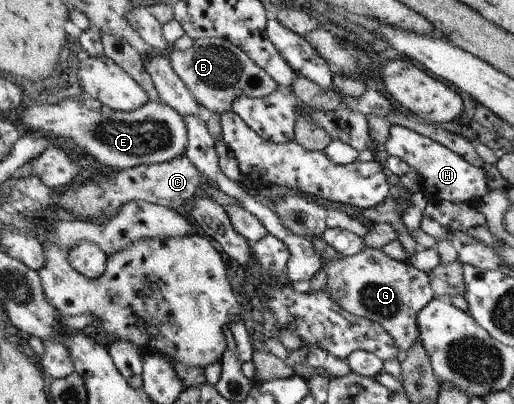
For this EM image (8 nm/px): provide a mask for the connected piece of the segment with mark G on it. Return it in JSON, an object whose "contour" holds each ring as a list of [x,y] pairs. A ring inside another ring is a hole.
{"contour":[[[367,247],[349,257],[322,259],[322,264],[328,277],[328,295],[344,310],[348,310],[348,314],[356,314],[378,322],[396,340],[396,346],[399,347],[403,359],[420,336],[418,313],[436,298],[431,287],[430,275],[414,268],[405,259],[394,260],[386,256],[381,249]]]}

